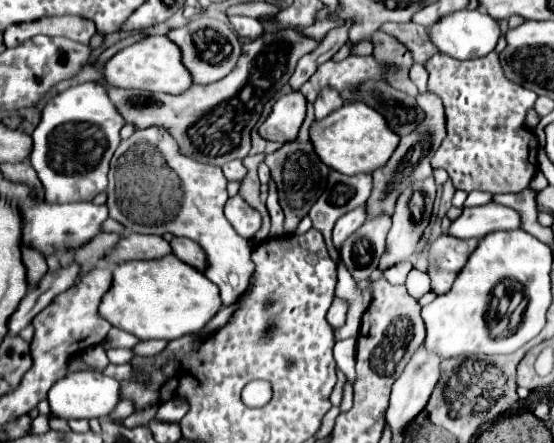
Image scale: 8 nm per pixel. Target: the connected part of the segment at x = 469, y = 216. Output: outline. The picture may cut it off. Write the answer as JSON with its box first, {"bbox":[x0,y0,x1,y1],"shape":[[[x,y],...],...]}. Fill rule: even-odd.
{"bbox":[448,203,520,239],"shape":[[[488,203],[464,209],[462,215],[450,223],[448,235],[458,239],[482,239],[492,231],[510,231],[516,227],[520,227],[520,215],[514,209],[498,203]]]}

